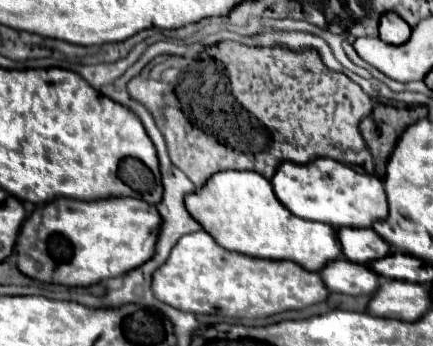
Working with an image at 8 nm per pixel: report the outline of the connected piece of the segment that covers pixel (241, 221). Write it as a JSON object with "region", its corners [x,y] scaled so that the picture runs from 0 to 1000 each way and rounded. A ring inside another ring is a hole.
{"region":[[[508,494],[467,546],[434,558],[425,587],[467,662],[527,725],[605,749],[670,749],[711,783],[734,783],[790,731],[771,697],[771,656],[674,621],[637,575],[628,529],[587,494]]]}

